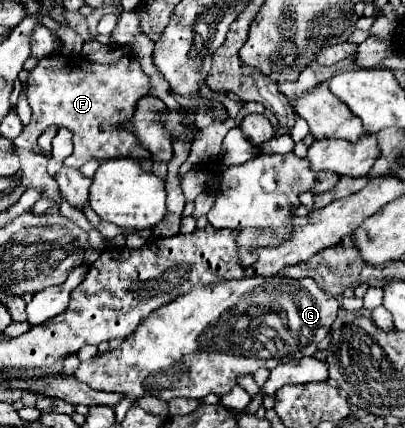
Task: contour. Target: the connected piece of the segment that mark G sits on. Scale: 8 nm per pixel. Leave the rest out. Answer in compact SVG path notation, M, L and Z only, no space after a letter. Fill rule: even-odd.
M269 275L269 277L243 277L243 279L231 279L231 281L225 281L225 283L211 283L211 285L203 285L203 287L193 287L187 295L183 295L183 299L175 299L175 303L167 303L159 307L159 311L153 311L147 319L143 319L143 323L139 323L139 327L129 335L129 339L125 339L119 347L115 349L109 349L107 353L103 355L95 355L89 363L83 361L75 371L73 371L73 377L77 377L79 381L87 383L91 389L97 389L97 391L117 391L117 393L123 393L130 398L137 397L159 397L159 399L173 399L173 397L191 397L191 399L203 399L205 395L209 393L215 393L215 395L225 395L229 393L235 385L237 385L237 377L239 375L247 375L247 373L255 373L257 369L261 367L267 367L267 369L273 369L281 363L289 363L289 361L299 361L301 357L313 357L317 351L319 351L319 343L329 335L329 329L331 329L331 323L335 321L337 317L337 309L339 309L339 303L333 295L327 295L323 289L319 289L319 285L311 279L311 277L305 277L305 279L291 279L291 277L285 277L285 275Z

